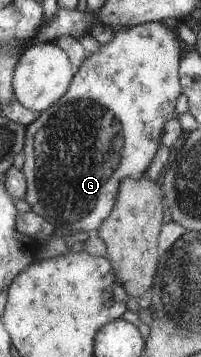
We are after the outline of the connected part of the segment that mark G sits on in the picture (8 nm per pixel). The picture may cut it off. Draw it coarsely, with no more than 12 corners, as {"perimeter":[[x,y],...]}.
{"perimeter":[[117,28],[30,125],[31,211],[95,233],[146,175],[185,46]]}

